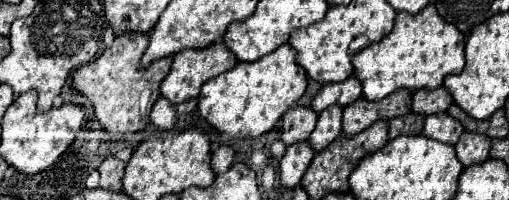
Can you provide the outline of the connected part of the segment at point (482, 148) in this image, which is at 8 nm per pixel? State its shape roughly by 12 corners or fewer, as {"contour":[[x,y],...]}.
{"contour":[[463,132],[455,152],[467,166],[489,158],[485,134]]}

